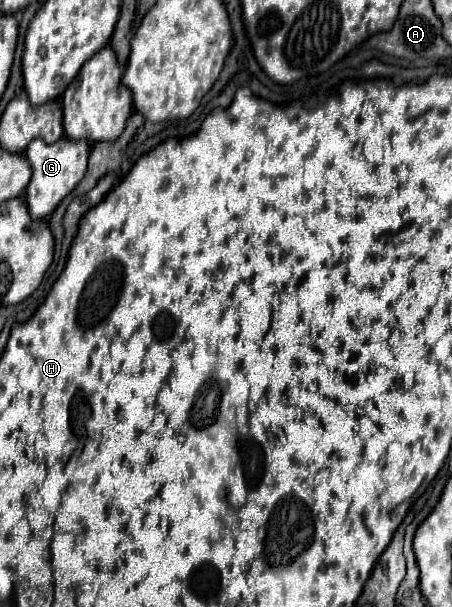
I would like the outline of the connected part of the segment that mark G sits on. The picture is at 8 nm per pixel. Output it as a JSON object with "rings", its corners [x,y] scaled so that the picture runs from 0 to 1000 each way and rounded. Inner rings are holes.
{"rings":[[[148,226],[113,239],[95,236],[95,229],[73,229],[64,236],[55,259],[69,272],[69,298],[60,305],[55,334],[73,361],[104,361],[117,351],[117,344],[135,334],[135,328],[170,308],[170,301],[188,288],[197,249],[201,249],[201,239],[192,232],[157,232]]]}

